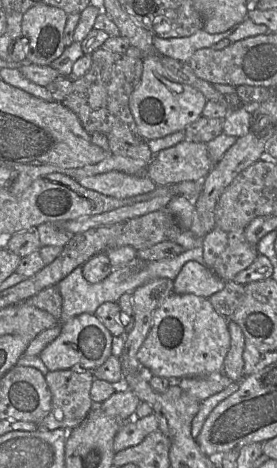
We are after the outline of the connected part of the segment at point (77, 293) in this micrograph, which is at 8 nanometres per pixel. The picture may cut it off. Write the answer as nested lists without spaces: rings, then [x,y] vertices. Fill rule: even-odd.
[[[203,247],[186,250],[179,256],[167,260],[144,262],[134,259],[128,265],[114,269],[107,278],[95,284],[90,284],[85,280],[82,266],[79,266],[56,285],[62,297],[62,313],[59,323],[66,322],[83,313],[94,314],[97,308],[105,302],[118,303],[123,294],[131,294],[135,289],[153,279],[167,278],[174,281],[182,267],[189,261],[205,264]]]

